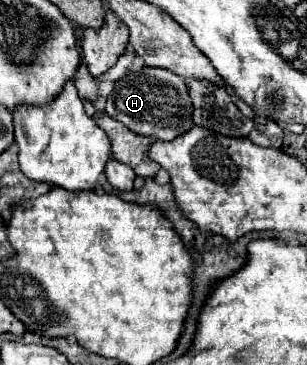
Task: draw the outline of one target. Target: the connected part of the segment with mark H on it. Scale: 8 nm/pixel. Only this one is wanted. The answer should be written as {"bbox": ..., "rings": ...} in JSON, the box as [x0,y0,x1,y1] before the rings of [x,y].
{"bbox":[105,67,193,141],"rings":[[[143,67],[137,73],[121,77],[107,97],[105,111],[133,133],[155,137],[159,141],[171,141],[193,125],[191,99],[187,95],[185,79],[159,67]]]}

